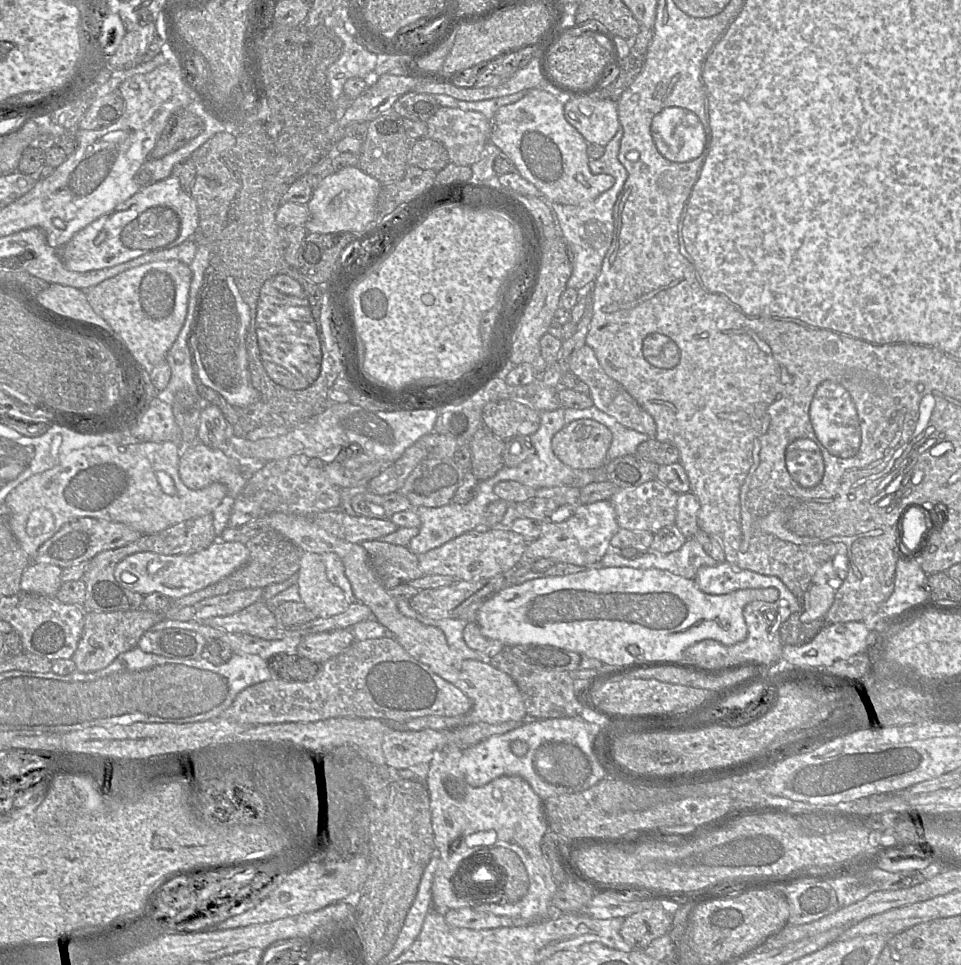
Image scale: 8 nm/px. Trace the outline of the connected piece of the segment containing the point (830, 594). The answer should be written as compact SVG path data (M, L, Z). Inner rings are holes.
M813 583L804 593L805 596L805 609L799 611L799 618L803 623L809 623L814 620L820 619L826 615L831 607L837 585L833 583Z

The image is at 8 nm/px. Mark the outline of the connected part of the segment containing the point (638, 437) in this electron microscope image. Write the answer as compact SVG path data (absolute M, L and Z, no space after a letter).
M595 405L586 409L565 408L565 424L577 419L593 419L610 429L612 432L612 442L607 452L605 465L602 468L601 478L606 479L606 465L618 457L636 453L638 446L649 439L649 436L618 422L615 418L604 413Z

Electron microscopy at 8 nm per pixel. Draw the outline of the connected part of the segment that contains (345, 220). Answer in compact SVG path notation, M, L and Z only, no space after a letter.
M344 167L325 177L307 203L309 217L304 224L308 233L364 233L375 224L382 183L359 167Z

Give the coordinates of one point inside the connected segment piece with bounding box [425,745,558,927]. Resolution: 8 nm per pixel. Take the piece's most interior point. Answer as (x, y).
(506, 812)

